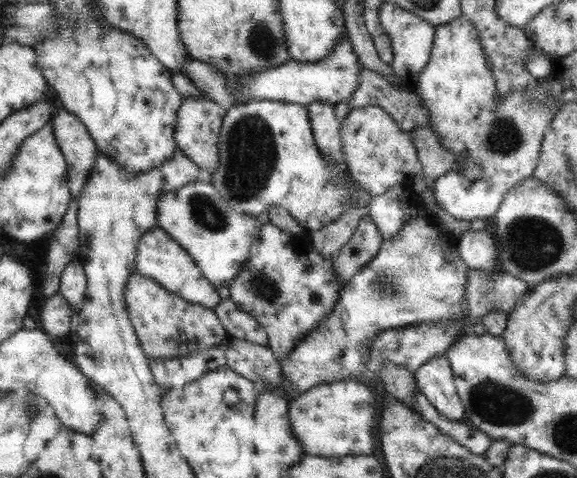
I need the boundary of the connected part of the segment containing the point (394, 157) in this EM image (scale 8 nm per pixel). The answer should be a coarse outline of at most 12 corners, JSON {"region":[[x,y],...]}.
{"region":[[351,109],[347,168],[371,196],[422,169],[410,133],[383,109]]}

